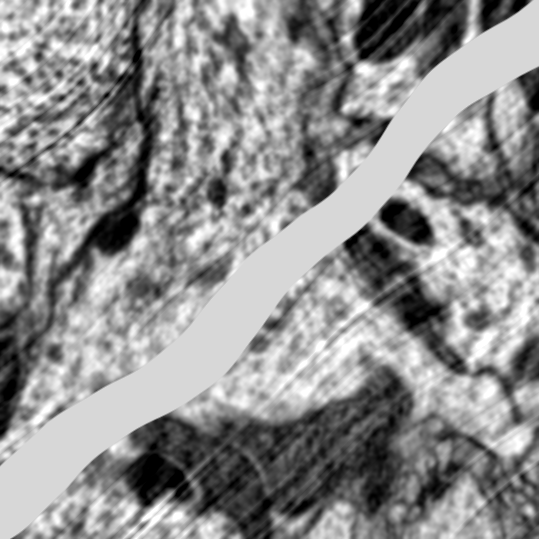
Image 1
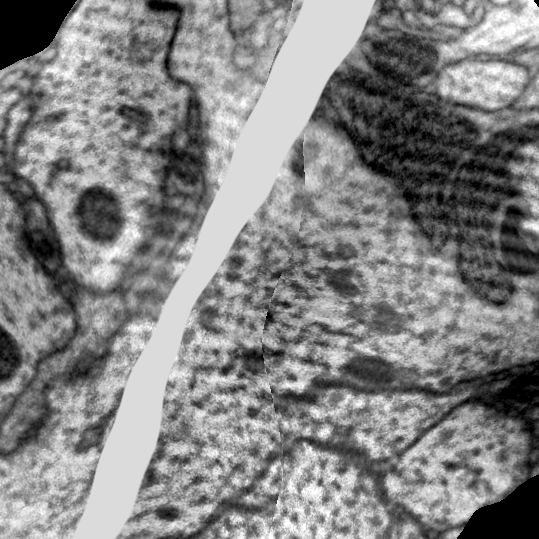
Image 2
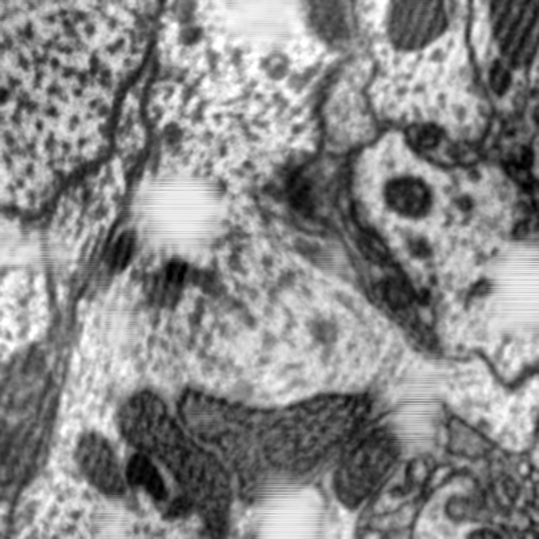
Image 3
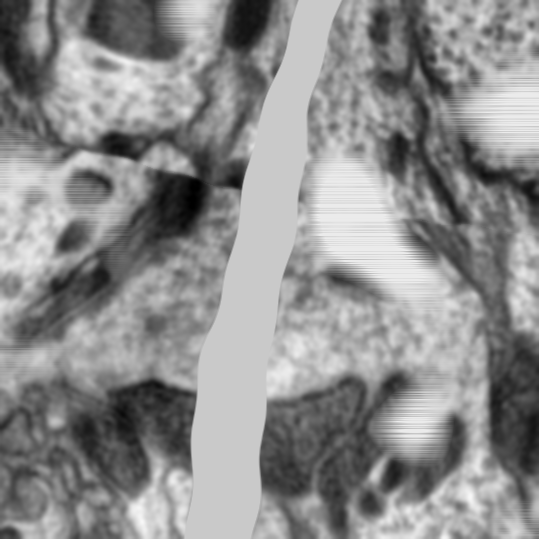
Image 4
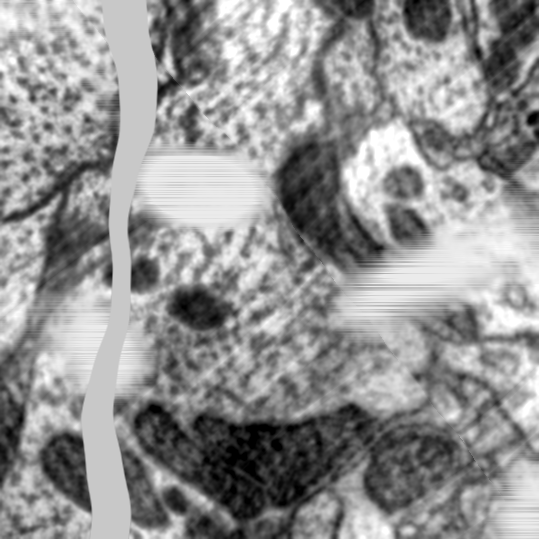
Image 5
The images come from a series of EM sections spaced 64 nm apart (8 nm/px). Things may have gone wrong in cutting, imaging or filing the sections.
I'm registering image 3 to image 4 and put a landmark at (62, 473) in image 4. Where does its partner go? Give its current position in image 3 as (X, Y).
(425, 476)

